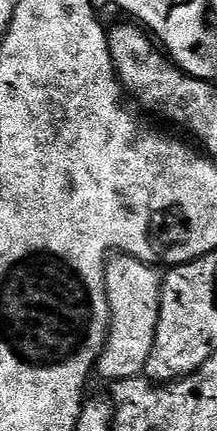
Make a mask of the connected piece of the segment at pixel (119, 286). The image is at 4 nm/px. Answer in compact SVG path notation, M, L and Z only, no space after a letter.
M124 256L110 257L105 267L105 291L109 297L109 336L97 358L95 370L98 375L101 373L108 380L144 375L147 356L151 356L157 331L162 281L162 275L146 262Z

